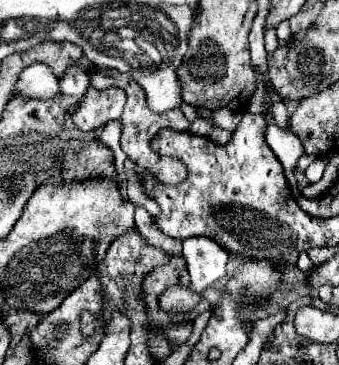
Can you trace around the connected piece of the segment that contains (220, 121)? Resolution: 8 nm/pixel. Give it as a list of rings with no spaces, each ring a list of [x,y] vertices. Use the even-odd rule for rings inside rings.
[[[196,107],[196,113],[206,119],[210,119],[216,127],[222,127],[222,129],[228,129],[228,131],[236,131],[240,119],[242,119],[242,113],[240,111],[230,111],[226,107],[218,109],[218,111],[210,111],[206,107]]]

